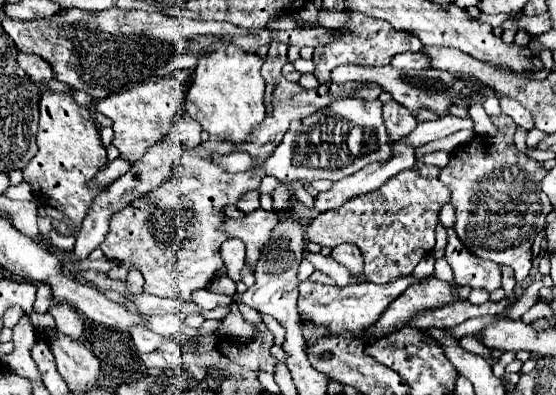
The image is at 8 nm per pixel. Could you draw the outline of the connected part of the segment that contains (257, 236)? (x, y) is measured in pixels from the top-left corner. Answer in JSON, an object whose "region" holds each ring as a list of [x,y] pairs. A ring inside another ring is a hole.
{"region":[[[254,210],[246,214],[244,218],[232,220],[226,218],[218,230],[224,232],[228,238],[240,238],[246,244],[246,264],[254,270],[256,258],[258,258],[258,248],[270,238],[272,226],[278,222],[278,216],[270,210]]]}

